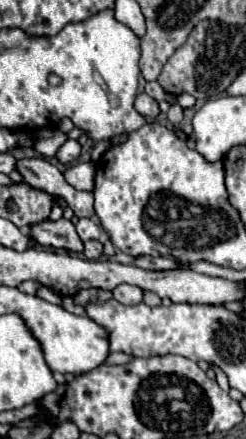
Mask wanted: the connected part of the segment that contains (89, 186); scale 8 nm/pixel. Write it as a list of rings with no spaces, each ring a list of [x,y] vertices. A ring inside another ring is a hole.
[[[77,163],[77,165],[69,167],[63,175],[65,175],[65,181],[69,185],[73,185],[75,189],[93,191],[93,177],[95,177],[93,163]]]

